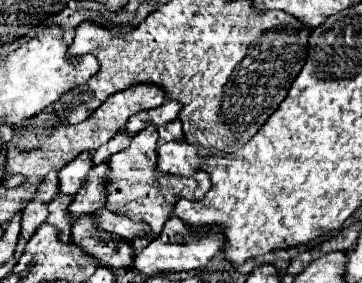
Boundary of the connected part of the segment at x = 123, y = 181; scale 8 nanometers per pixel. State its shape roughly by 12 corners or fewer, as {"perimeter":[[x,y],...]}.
{"perimeter":[[157,126],[113,154],[109,212],[157,236],[179,198],[201,200],[209,176],[155,178]]}

